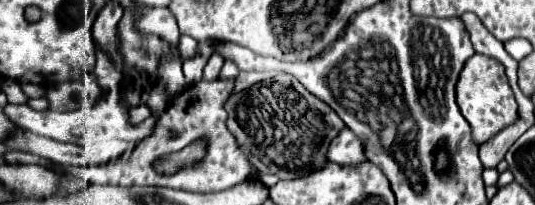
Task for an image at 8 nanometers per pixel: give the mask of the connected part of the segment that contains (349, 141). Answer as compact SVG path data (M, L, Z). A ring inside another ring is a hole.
M345 128L331 142L327 158L329 158L329 162L335 162L335 164L363 164L363 162L367 162L361 140L349 128Z

